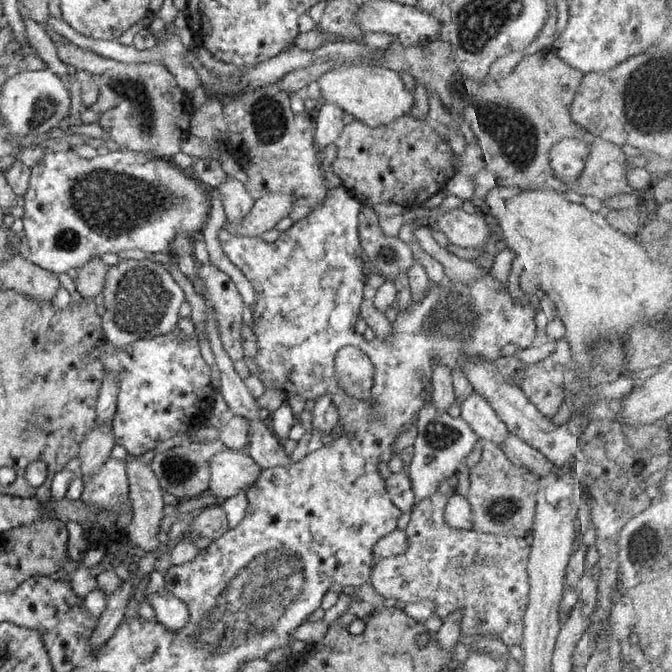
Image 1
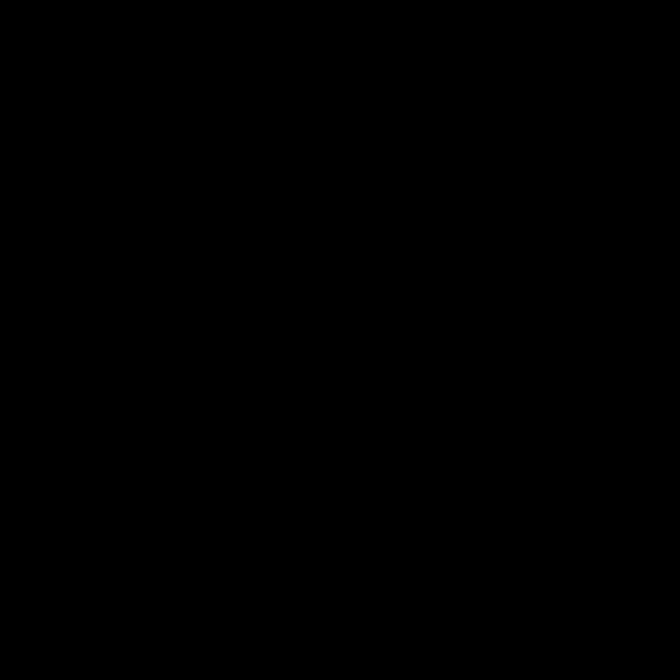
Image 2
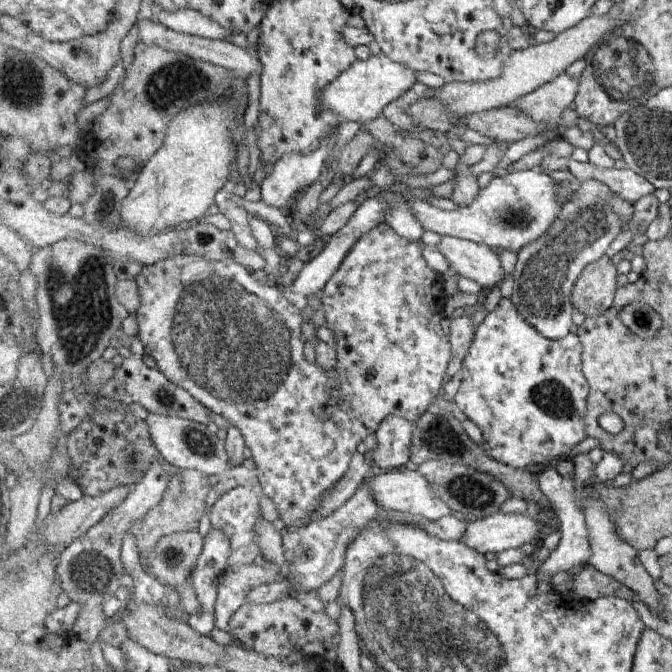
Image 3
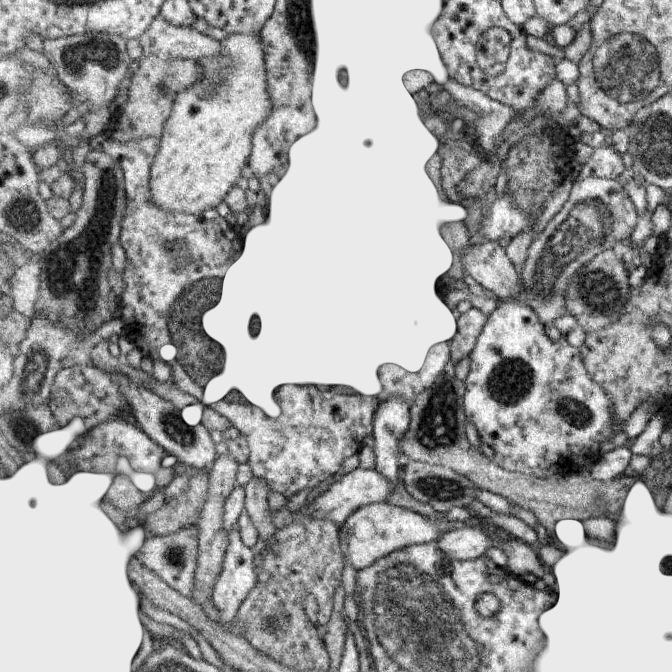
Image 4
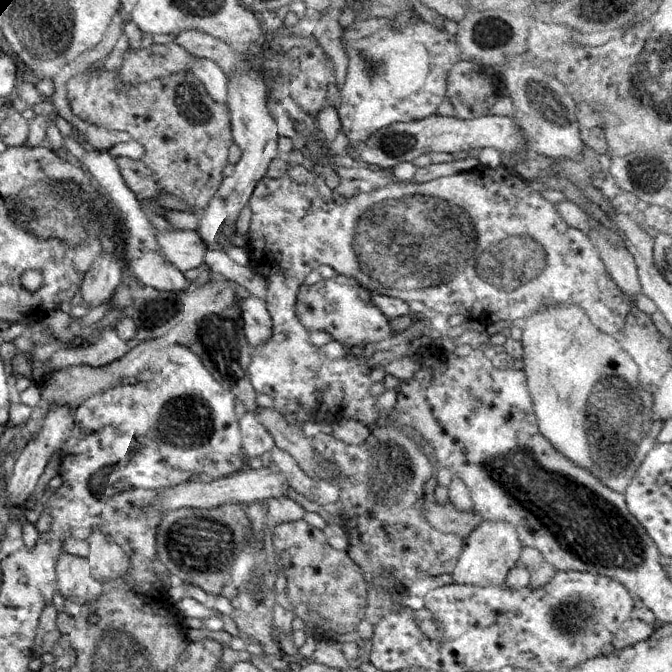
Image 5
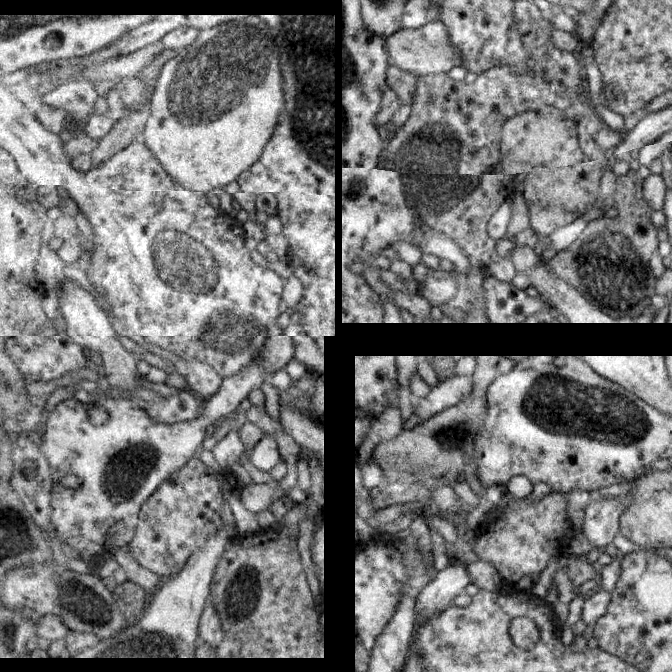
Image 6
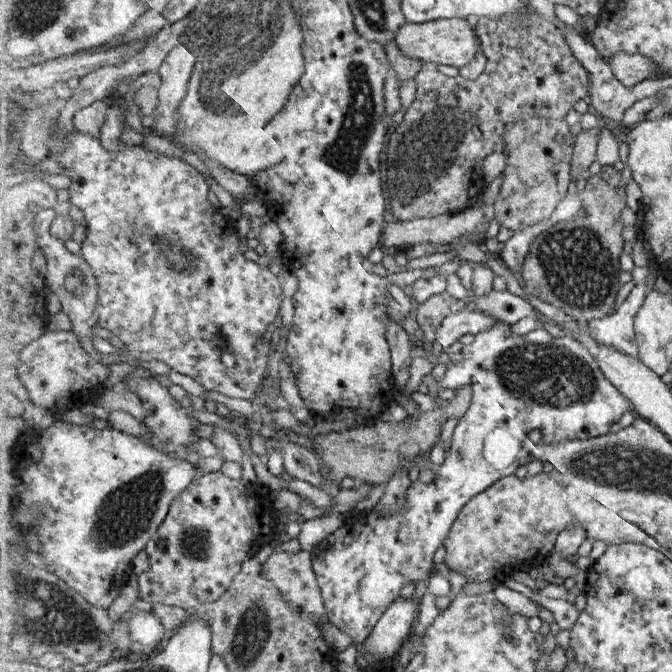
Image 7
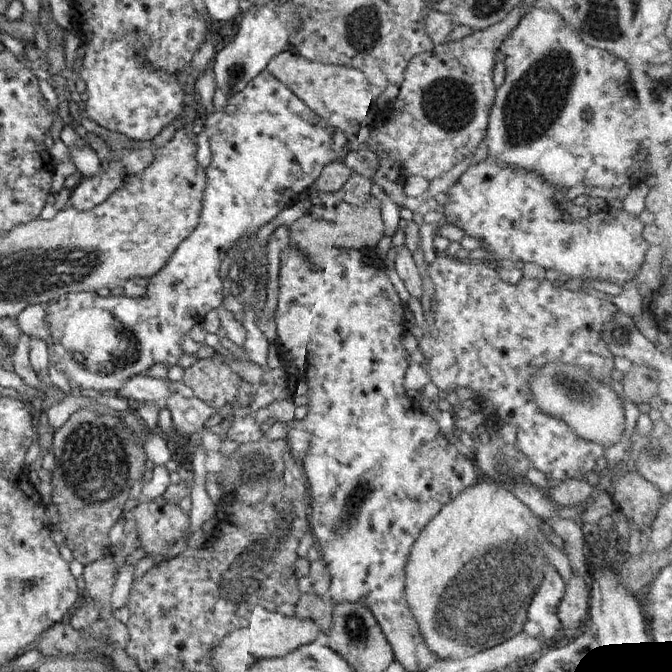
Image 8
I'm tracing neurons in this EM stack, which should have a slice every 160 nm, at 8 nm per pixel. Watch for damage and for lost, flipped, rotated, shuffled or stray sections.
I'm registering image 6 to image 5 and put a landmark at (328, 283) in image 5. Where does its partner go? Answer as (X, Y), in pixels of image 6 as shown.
(317, 357)

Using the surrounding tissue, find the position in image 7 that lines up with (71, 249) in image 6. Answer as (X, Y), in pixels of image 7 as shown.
(72, 249)

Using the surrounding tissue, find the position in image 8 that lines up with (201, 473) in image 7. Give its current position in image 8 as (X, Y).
(456, 172)

